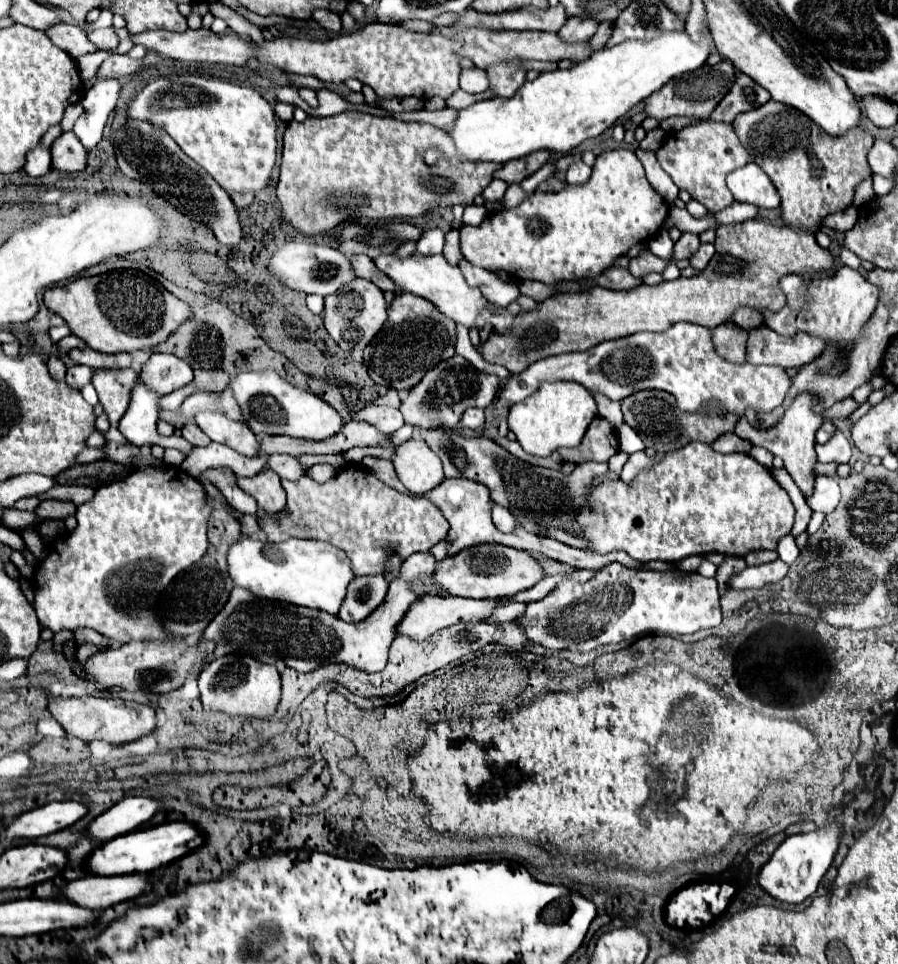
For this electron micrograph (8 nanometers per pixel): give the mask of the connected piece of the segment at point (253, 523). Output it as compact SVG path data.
M243 515L241 519L241 531L243 535L255 535L259 531L259 525L257 525L257 517L255 515Z

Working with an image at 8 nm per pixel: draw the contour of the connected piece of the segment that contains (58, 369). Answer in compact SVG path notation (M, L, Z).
M51 355L51 357L49 357L49 361L47 361L47 365L49 365L49 371L51 371L51 375L53 375L55 379L65 378L65 371L67 371L67 367L65 367L65 363L63 363L59 357Z

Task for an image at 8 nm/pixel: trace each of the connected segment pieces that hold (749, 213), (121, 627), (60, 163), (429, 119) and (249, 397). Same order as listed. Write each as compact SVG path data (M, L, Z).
M735 201L731 207L715 213L719 225L729 225L729 223L739 223L745 219L757 219L759 217L759 207L753 207L748 203L739 203Z
M179 467L135 471L125 481L97 489L91 501L77 507L77 529L53 543L47 559L35 573L35 611L41 625L51 631L91 627L117 643L167 639L167 631L157 621L153 599L177 573L199 561L207 551L209 513L207 493L199 481Z
M65 131L55 139L51 145L51 159L53 169L65 171L65 173L77 173L83 171L87 161L87 151L83 149L81 141L73 131Z
M421 109L421 111L411 111L411 113L393 113L395 119L399 121L417 121L417 123L429 123L429 125L435 125L443 131L451 131L453 127L453 121L455 121L455 109L441 109L441 111L427 111L427 109Z
M273 369L263 371L245 371L239 373L231 383L229 389L243 413L243 421L255 435L289 435L301 439L327 439L341 431L343 419L339 413L325 403L321 397L307 389L299 389L289 381L281 379Z

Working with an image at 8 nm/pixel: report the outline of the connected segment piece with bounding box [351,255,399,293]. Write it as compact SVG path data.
M353 255L353 257L351 257L351 267L353 267L353 273L355 273L357 277L367 279L367 281L373 281L373 283L379 285L383 291L395 291L395 293L399 291L399 289L395 287L395 283L393 283L387 275L383 275L367 255Z

